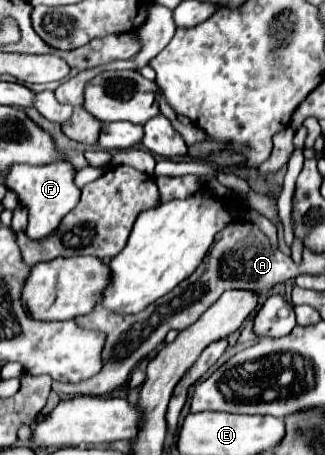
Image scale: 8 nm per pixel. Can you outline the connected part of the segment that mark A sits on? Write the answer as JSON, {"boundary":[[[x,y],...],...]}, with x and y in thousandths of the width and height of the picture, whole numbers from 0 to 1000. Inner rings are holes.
{"boundary":[[[717,488],[705,497],[723,497],[723,519],[668,519],[668,536],[643,545],[631,571],[618,576],[618,589],[582,607],[582,615],[563,615],[520,642],[520,651],[495,651],[495,659],[477,659],[446,681],[422,690],[360,690],[348,681],[298,677],[280,690],[243,695],[237,712],[262,721],[311,721],[311,730],[329,734],[329,756],[317,774],[323,809],[286,826],[286,835],[262,835],[249,844],[163,844],[169,862],[194,862],[212,870],[317,870],[360,848],[391,840],[397,818],[422,804],[434,787],[446,787],[465,769],[477,769],[514,738],[520,725],[569,725],[582,721],[643,673],[655,673],[674,651],[692,637],[772,637],[791,646],[822,646],[840,629],[877,624],[883,615],[908,611],[914,585],[902,571],[865,554],[852,536],[834,536],[834,527],[778,492],[754,488]]]}

